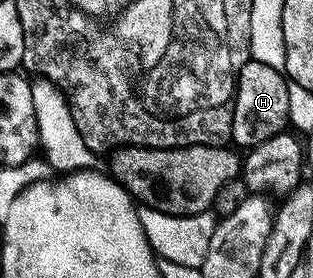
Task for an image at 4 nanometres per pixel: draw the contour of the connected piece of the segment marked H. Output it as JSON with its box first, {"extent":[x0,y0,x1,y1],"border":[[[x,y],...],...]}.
{"extent":[231,61,292,147],"border":[[[247,61],[245,67],[241,67],[239,80],[235,83],[231,141],[236,146],[250,147],[260,145],[265,139],[284,132],[289,125],[289,99],[292,96],[292,86],[280,70],[269,67],[269,63]]]}

